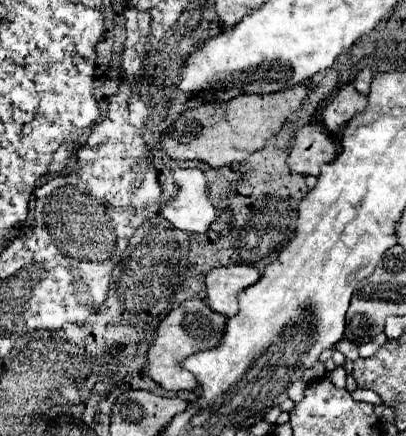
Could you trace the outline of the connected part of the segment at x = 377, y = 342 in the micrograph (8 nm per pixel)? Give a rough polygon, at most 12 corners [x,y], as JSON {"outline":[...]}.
{"outline":[[379,334],[369,344],[359,348],[361,358],[373,356],[383,342],[387,340],[385,334]]}

